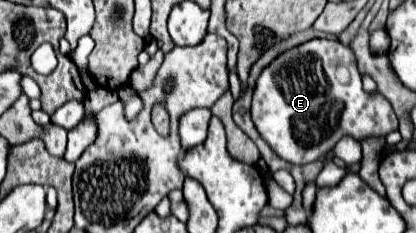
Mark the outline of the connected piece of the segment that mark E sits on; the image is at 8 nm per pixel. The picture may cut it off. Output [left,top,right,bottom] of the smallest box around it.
[252,38,398,164]

